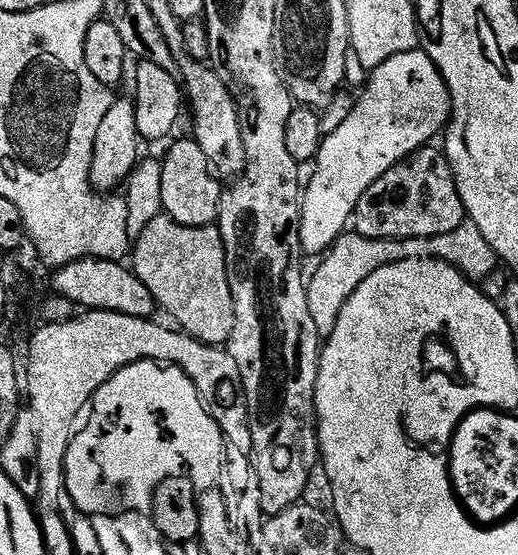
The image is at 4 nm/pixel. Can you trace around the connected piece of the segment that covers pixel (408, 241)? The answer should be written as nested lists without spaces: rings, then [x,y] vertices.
[[[464,220],[462,225],[453,229],[450,233],[438,234],[431,238],[405,238],[405,239],[371,239],[361,237],[354,231],[344,233],[334,244],[331,250],[320,260],[321,265],[316,269],[312,279],[308,280],[307,300],[309,301],[309,311],[312,314],[313,323],[317,327],[318,335],[321,339],[331,336],[333,329],[337,325],[337,317],[340,316],[341,309],[344,308],[346,301],[356,291],[358,285],[365,281],[366,277],[371,276],[377,269],[383,268],[387,264],[396,264],[397,261],[417,260],[417,259],[439,259],[446,263],[458,267],[469,280],[474,283],[483,283],[487,277],[499,266],[495,250],[489,245],[489,241],[483,236],[481,229],[471,220]]]

